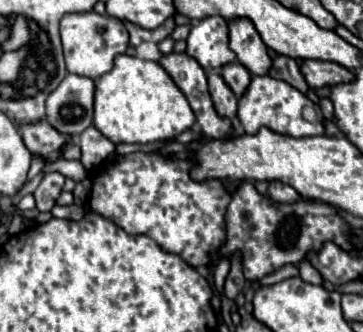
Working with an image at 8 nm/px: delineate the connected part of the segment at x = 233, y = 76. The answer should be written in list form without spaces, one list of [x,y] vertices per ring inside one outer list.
[[[232,62],[232,64],[226,64],[220,72],[226,80],[226,84],[232,88],[232,92],[236,92],[236,96],[244,96],[246,90],[248,90],[248,84],[252,80],[252,74],[246,66],[242,66],[240,62]]]

